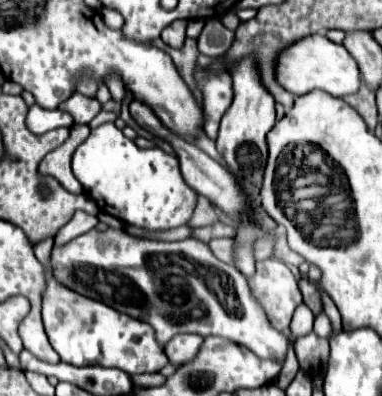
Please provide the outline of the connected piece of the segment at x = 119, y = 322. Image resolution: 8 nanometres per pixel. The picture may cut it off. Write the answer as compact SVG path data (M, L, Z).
M53 239L41 241L35 245L35 257L41 261L47 275L47 287L43 291L43 325L61 361L77 367L83 365L115 367L129 375L159 373L169 361L163 349L159 349L155 341L153 329L149 325L143 325L143 321L139 319L131 319L111 309L105 303L73 293L73 289L59 285L59 281L51 271L51 249L53 249Z

